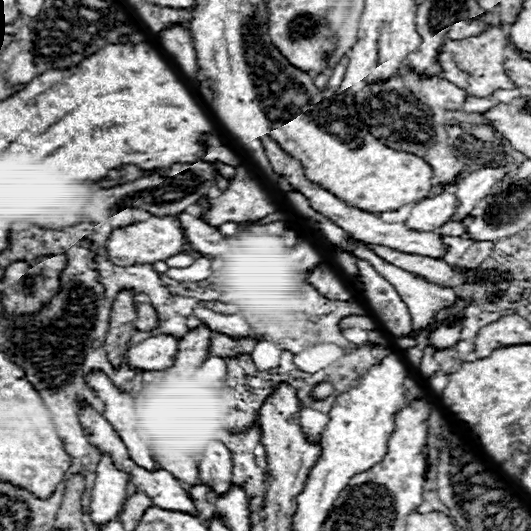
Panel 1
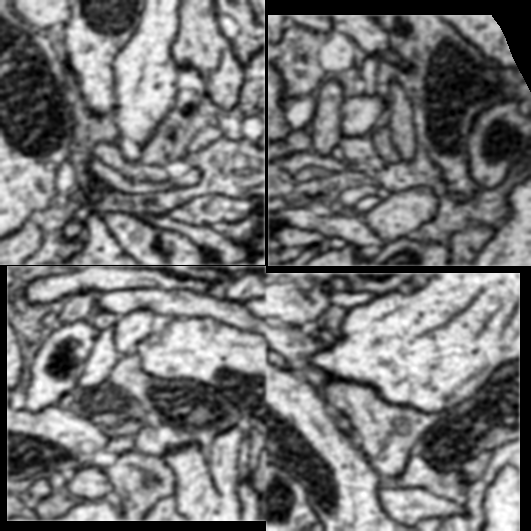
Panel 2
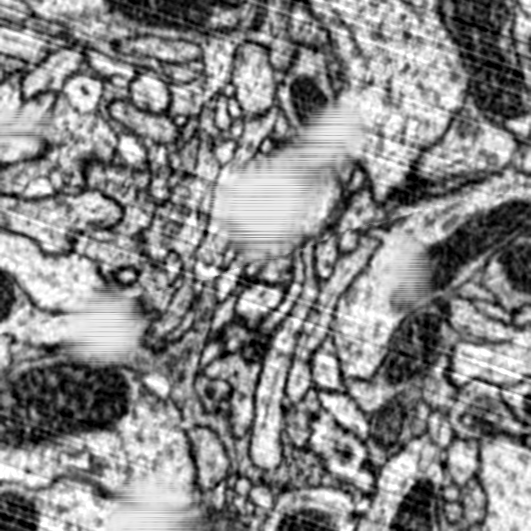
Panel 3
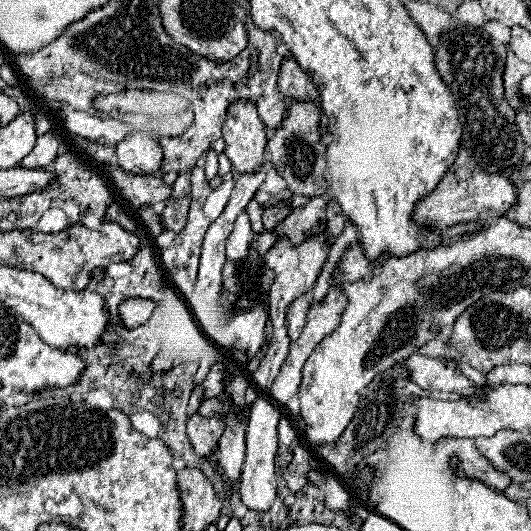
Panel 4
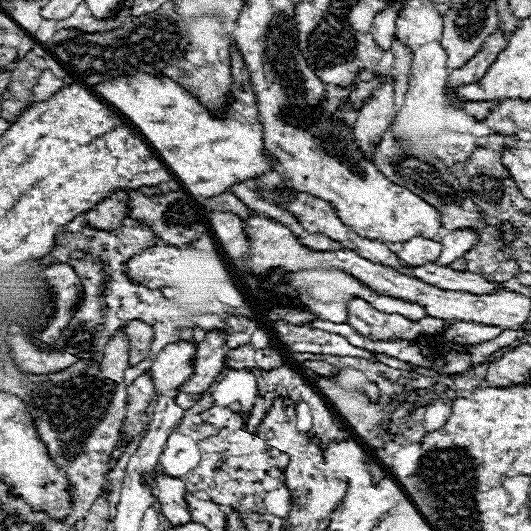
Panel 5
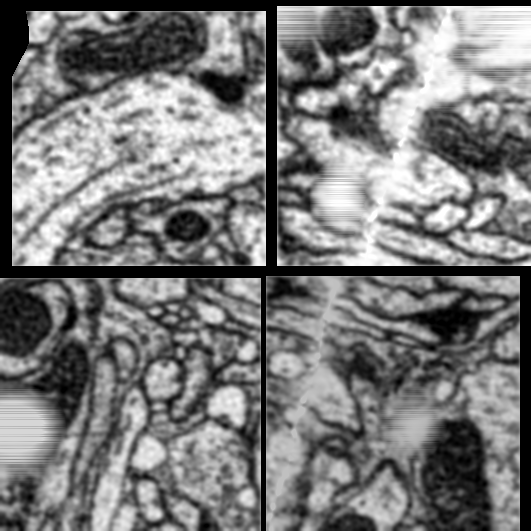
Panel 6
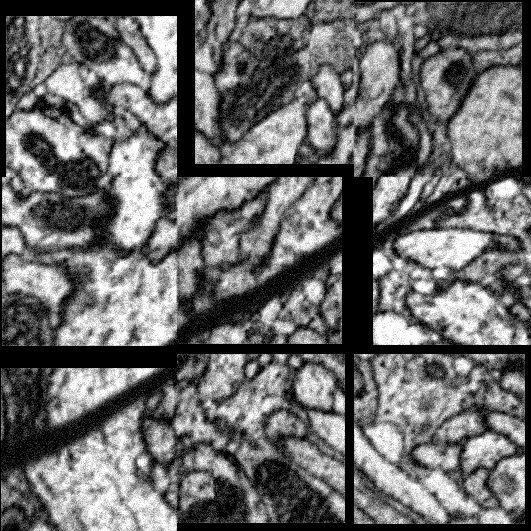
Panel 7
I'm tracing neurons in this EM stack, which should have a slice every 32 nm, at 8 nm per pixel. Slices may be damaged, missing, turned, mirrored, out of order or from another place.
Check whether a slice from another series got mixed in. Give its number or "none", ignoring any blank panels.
none

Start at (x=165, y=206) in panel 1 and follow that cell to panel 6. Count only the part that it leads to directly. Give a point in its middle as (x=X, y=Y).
(x=184, y=229)

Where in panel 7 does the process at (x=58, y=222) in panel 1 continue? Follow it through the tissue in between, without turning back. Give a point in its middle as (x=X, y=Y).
(x=162, y=440)

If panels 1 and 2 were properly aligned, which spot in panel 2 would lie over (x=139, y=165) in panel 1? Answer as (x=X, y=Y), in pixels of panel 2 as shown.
(x=402, y=295)

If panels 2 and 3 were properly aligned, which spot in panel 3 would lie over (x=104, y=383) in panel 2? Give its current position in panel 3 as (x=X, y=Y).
(x=373, y=417)

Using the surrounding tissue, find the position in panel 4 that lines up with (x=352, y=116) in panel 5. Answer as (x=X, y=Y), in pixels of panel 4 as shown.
(x=423, y=351)

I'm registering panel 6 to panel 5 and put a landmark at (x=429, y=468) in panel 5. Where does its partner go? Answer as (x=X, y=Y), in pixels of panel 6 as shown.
(x=438, y=440)

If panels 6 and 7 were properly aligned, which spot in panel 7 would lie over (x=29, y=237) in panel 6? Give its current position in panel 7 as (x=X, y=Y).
(x=139, y=523)

